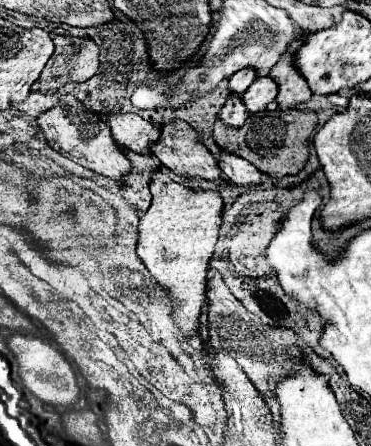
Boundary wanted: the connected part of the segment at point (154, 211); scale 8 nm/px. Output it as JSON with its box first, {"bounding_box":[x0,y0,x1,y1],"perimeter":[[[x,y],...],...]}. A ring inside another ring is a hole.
{"bounding_box":[137,169,223,337],"perimeter":[[[155,169],[151,173],[151,207],[141,215],[139,221],[139,245],[137,255],[147,265],[151,275],[161,287],[165,287],[175,299],[175,319],[189,337],[199,333],[201,313],[205,301],[207,269],[209,259],[219,239],[219,227],[223,219],[223,199],[219,191],[195,191],[185,185],[171,181],[167,173]]]}

